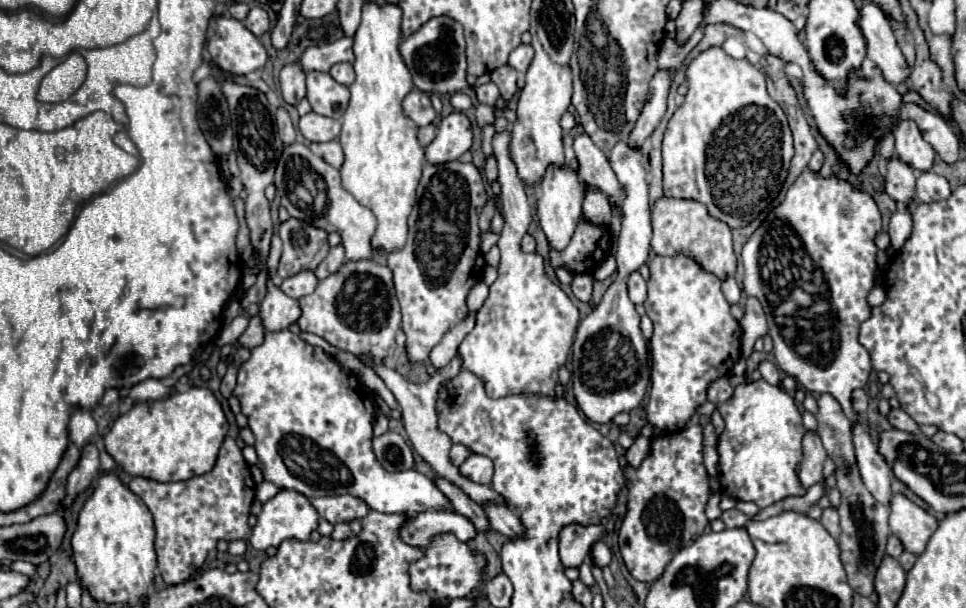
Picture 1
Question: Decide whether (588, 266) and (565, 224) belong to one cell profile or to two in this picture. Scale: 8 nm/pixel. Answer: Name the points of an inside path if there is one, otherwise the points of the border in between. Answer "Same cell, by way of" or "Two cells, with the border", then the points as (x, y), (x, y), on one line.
Two cells, with the border (551, 249), (558, 252), (564, 251), (568, 247), (580, 220), (583, 219)

